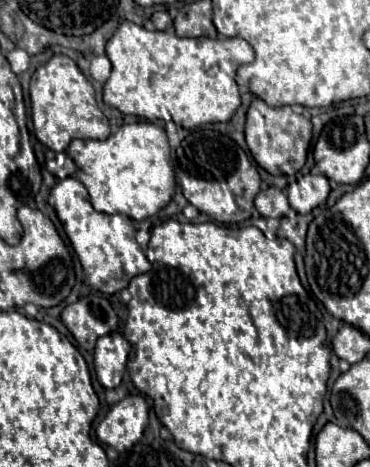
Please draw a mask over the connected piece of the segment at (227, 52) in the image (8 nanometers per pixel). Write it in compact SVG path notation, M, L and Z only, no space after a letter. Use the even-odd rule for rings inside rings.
M123 21L113 37L107 41L107 57L113 63L111 77L103 87L103 101L109 107L119 109L125 115L143 117L147 121L175 121L185 129L193 129L205 123L229 121L235 109L241 105L239 89L235 83L237 67L255 61L253 47L243 39L183 39L168 31L150 31L131 21Z

